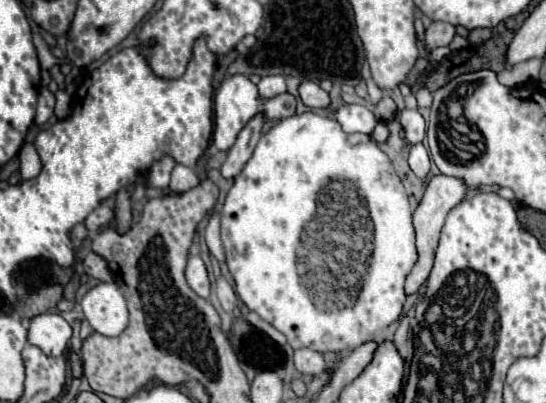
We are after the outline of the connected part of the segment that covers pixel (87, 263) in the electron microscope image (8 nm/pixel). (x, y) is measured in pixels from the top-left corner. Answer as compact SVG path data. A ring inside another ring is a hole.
M89 253L85 259L83 259L83 267L85 267L85 273L89 275L89 277L95 277L95 279L99 279L99 281L113 281L113 277L111 277L111 273L109 273L109 269L107 269L107 263L105 263L105 259L103 257L99 257L99 255L95 255L95 253Z

